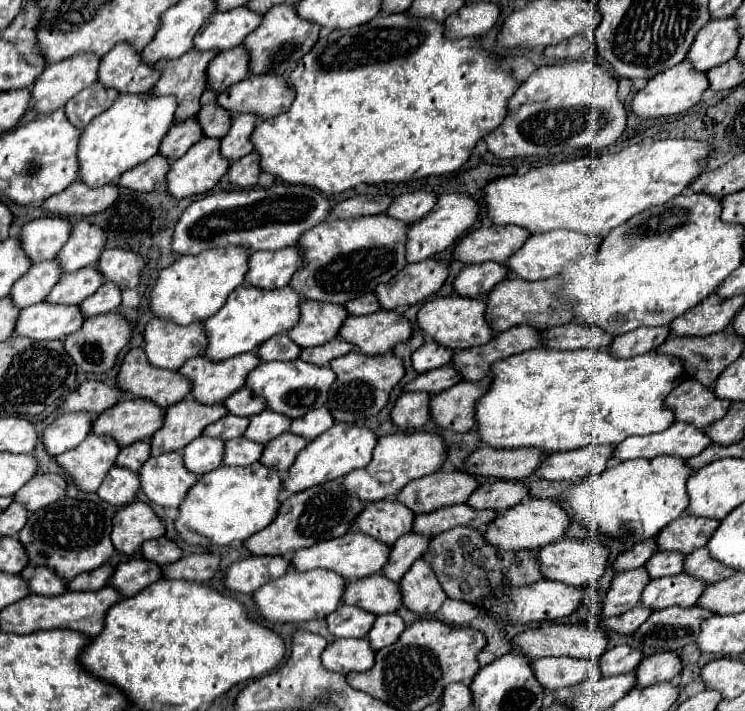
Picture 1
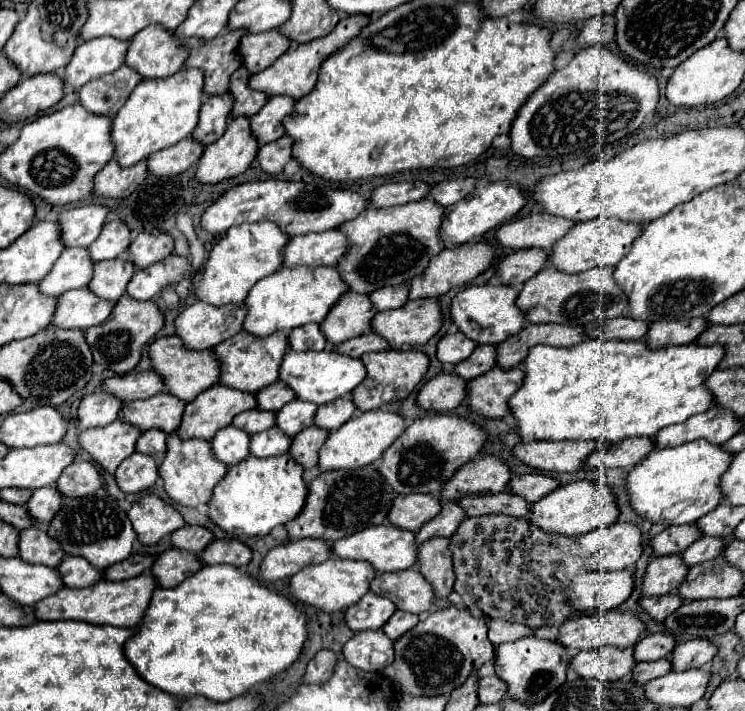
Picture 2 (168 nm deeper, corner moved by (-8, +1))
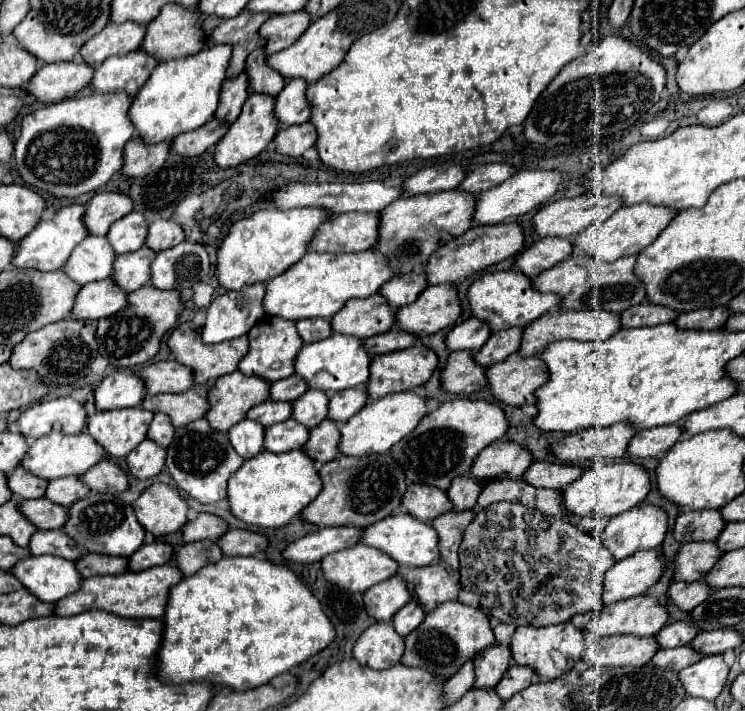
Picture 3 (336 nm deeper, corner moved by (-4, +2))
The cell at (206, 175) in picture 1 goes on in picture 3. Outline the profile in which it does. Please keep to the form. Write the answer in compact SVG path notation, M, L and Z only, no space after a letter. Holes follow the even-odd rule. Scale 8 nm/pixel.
M254 93L248 97L240 117L230 125L228 133L216 143L214 149L214 161L218 167L236 167L240 163L246 163L254 159L276 135L278 131L278 119L274 117L274 95L264 95L264 93Z

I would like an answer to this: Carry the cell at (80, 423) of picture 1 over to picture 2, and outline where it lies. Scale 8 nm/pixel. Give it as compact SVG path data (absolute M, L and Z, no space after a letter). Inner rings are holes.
M92 392L88 394L78 406L78 430L84 432L88 428L106 426L118 418L118 410L122 402L106 392Z

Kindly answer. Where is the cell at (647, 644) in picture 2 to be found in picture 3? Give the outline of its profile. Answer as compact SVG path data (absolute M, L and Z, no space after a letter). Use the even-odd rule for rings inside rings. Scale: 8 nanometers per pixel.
M676 621L676 623L668 623L656 637L660 647L680 647L680 645L688 645L702 629L694 623L688 621Z

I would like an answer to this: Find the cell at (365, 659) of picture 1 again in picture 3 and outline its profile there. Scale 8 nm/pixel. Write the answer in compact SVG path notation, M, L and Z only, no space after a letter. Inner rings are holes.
M374 623L354 645L354 659L370 669L388 669L404 655L404 639L392 623Z

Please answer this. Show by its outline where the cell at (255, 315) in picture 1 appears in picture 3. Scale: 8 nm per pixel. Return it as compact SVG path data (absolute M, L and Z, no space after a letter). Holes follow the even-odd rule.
M366 249L358 253L316 253L308 251L294 267L286 273L274 277L266 285L264 309L270 315L284 319L332 319L348 299L362 299L376 295L380 287L394 277L394 267L390 267L388 257L376 249Z

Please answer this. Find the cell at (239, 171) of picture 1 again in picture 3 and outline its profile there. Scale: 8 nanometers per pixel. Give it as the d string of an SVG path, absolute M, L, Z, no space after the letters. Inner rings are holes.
M300 123L300 125L290 125L282 127L276 133L276 151L282 155L290 157L302 157L306 149L310 149L318 139L316 127L312 123Z

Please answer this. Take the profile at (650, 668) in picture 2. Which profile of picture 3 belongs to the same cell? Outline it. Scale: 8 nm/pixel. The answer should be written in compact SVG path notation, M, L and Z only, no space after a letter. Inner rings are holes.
M682 645L682 647L674 647L674 649L660 649L660 653L656 653L654 661L650 661L650 663L658 665L658 667L682 671L684 667L688 667L700 659L702 659L702 653L698 653L690 645Z

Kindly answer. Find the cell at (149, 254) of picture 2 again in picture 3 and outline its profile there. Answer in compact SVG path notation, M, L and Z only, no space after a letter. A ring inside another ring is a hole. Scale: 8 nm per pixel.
M158 219L150 225L146 245L156 251L164 251L182 243L184 239L186 239L186 233L180 223L176 223L174 219Z

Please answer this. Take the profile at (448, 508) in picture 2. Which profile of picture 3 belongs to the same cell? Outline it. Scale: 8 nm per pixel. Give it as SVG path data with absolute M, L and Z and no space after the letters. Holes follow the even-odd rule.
M466 473L466 475L460 475L460 477L454 479L454 483L448 489L448 497L454 503L454 509L456 511L474 509L480 489L482 489L482 481L474 479L474 477L470 477Z

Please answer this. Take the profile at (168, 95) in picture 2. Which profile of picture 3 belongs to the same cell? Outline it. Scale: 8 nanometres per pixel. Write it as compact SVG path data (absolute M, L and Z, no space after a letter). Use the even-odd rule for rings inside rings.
M210 45L202 51L178 59L162 61L140 89L130 107L130 119L146 143L174 139L180 133L202 127L214 117L226 69L230 65L232 45Z

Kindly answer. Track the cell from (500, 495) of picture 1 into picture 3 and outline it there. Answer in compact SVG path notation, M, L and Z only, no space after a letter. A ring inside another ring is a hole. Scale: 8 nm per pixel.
M534 461L530 469L524 473L524 479L536 487L548 489L564 489L568 483L578 479L584 473L582 467L552 463L552 461Z

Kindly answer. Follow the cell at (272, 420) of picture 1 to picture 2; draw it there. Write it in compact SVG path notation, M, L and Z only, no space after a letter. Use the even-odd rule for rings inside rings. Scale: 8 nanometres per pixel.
M292 400L286 406L282 406L276 412L276 428L280 428L286 436L296 436L300 430L312 426L312 418L314 418L316 406L312 406L310 402L298 402Z

